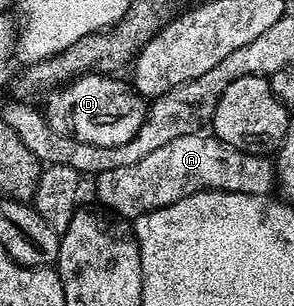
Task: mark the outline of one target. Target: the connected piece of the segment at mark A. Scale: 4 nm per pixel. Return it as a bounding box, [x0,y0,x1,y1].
[94,132,277,220]

